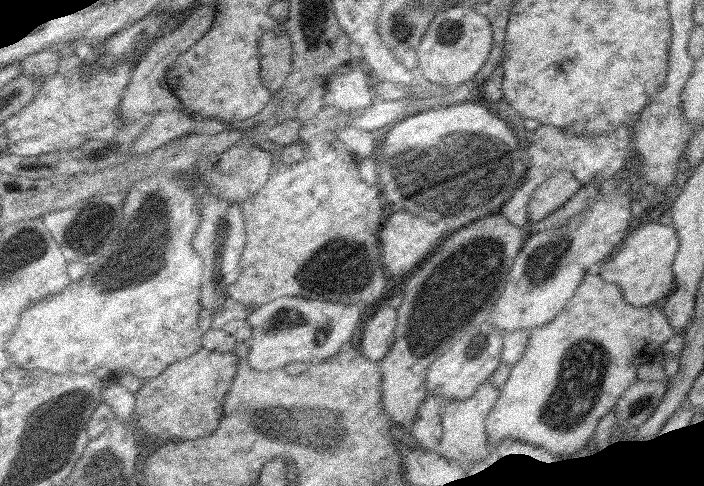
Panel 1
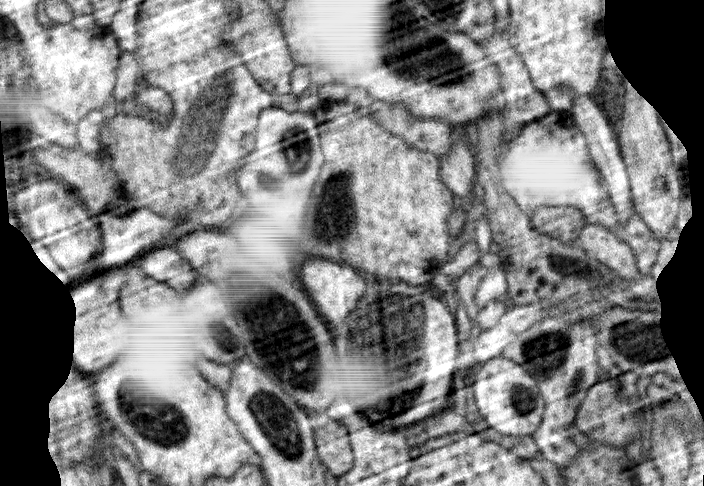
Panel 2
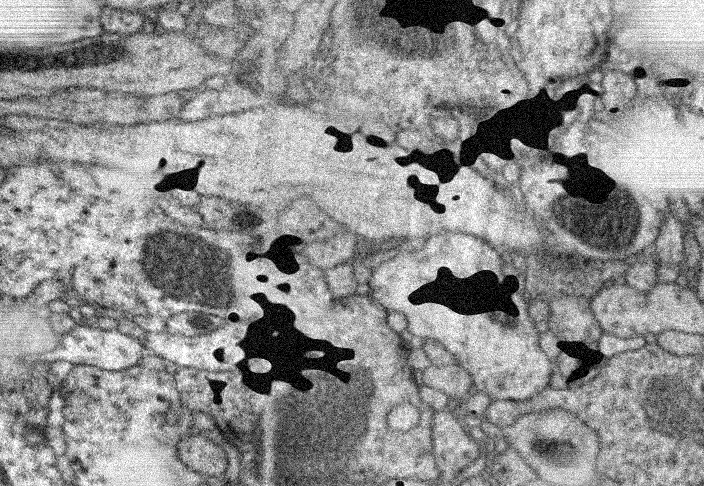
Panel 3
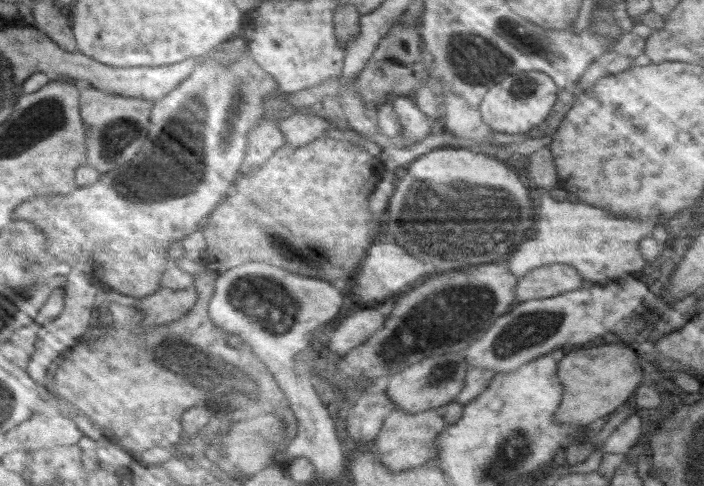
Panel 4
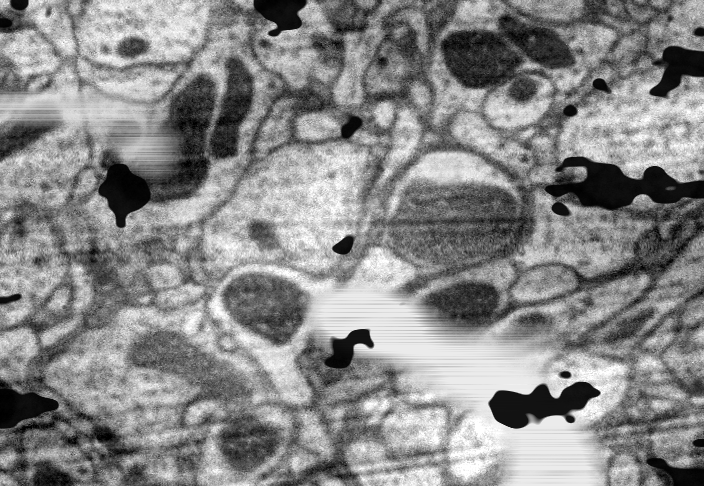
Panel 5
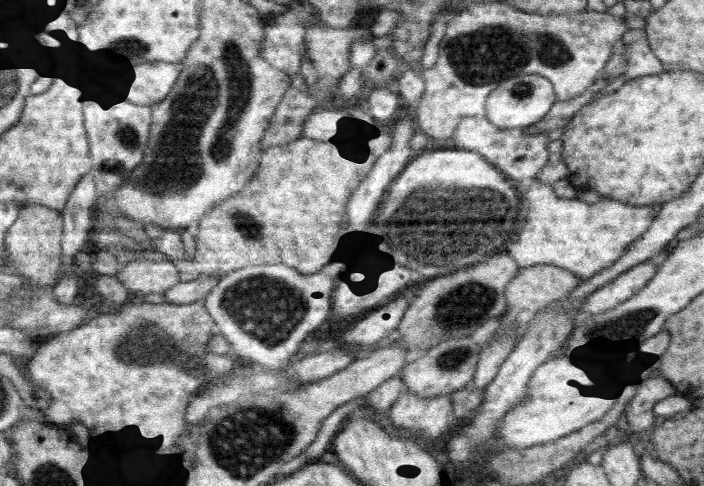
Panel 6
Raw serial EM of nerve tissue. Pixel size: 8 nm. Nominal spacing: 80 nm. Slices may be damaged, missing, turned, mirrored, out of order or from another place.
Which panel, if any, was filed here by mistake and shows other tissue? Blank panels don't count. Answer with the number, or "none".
3

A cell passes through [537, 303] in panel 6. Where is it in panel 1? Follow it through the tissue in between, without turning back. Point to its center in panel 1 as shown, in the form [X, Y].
[557, 191]

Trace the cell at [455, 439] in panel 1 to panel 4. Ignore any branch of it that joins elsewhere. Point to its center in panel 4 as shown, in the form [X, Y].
[406, 440]

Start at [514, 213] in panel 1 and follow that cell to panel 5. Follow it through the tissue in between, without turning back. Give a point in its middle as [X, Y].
[596, 241]

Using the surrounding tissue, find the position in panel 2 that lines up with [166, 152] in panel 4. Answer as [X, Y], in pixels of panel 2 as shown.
[426, 50]

